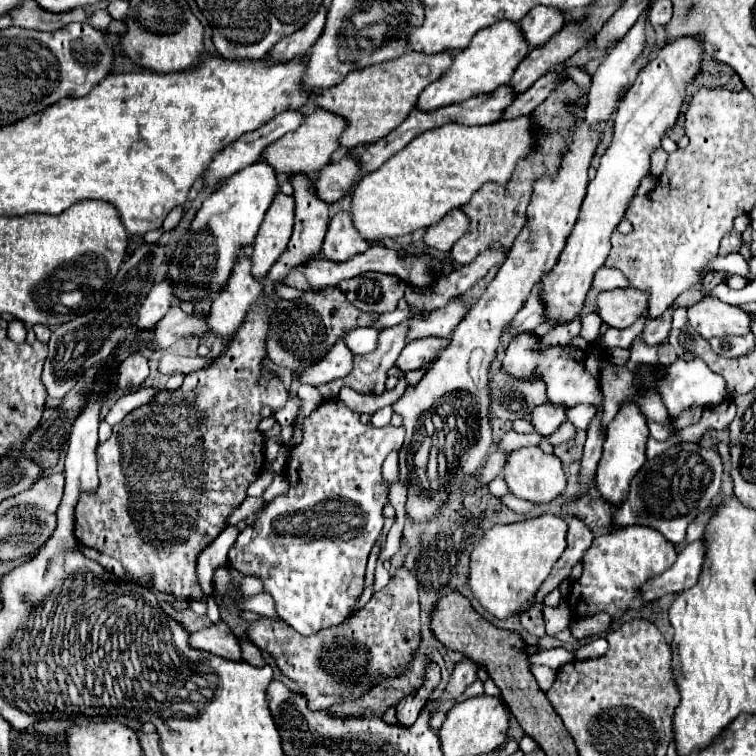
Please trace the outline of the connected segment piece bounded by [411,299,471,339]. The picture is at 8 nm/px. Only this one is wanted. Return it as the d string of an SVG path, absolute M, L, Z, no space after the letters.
M465 299L451 301L451 305L439 309L439 313L431 313L431 317L421 317L419 321L415 321L415 325L411 325L411 339L419 339L427 335L449 339L455 327L459 325L459 321L463 321L463 317L469 313L469 309L471 305Z

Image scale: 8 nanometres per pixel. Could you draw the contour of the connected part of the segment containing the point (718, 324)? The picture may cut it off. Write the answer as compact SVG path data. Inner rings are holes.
M705 297L687 309L689 325L703 337L747 335L751 333L751 315L741 307L727 305L717 297Z

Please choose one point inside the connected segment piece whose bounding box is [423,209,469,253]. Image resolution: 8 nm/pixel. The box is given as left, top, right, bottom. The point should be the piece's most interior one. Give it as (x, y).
(442, 236)

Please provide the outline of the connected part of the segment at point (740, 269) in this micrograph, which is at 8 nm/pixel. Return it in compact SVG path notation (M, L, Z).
M729 253L725 257L717 257L709 271L727 271L727 273L737 273L741 277L747 277L747 261L739 253Z

